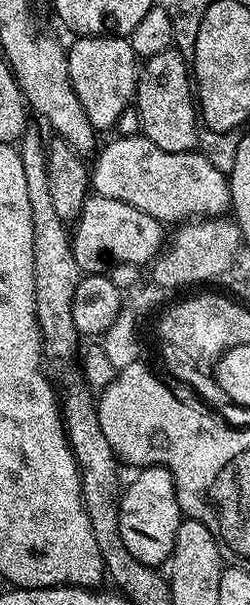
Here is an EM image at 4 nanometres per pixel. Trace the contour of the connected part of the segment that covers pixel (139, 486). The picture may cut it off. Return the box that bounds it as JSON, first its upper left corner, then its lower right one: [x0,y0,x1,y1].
[118,466,182,568]

